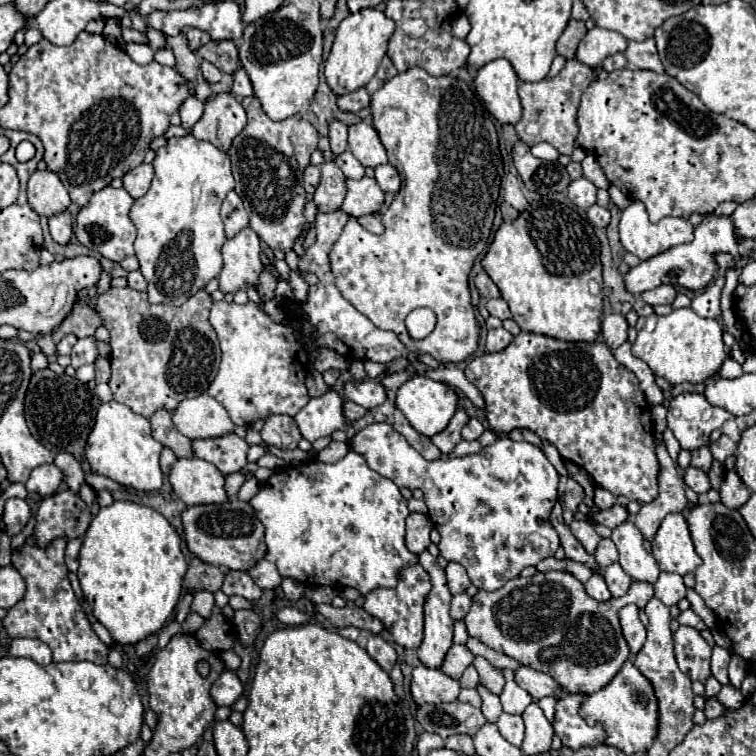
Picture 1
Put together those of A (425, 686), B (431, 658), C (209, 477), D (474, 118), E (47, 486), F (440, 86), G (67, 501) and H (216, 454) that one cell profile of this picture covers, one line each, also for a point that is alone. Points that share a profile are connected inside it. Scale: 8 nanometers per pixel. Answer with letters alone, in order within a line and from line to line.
A
B
C
D F
E
G
H

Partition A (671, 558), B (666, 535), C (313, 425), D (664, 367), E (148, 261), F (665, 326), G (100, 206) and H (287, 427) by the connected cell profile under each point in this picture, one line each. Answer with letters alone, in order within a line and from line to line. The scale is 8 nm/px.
A B
C
D F
E
G
H

